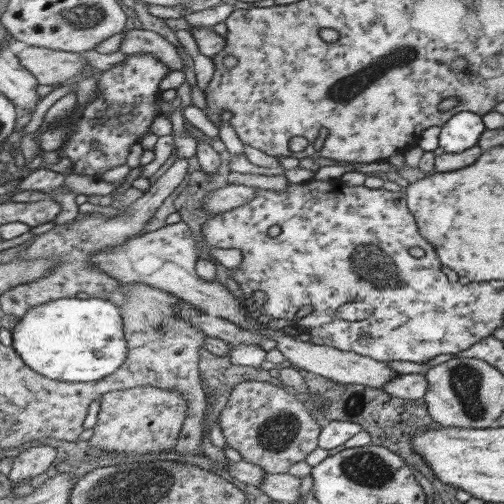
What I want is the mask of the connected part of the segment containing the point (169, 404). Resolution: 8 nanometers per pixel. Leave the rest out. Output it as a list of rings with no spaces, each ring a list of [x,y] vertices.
[[[144,386],[114,391],[101,398],[98,422],[89,443],[107,454],[163,454],[176,450],[188,420],[190,401],[179,389]]]

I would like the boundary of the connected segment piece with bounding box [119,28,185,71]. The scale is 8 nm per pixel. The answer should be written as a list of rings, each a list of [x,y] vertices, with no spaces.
[[[133,28],[126,31],[123,36],[123,43],[119,51],[125,55],[137,55],[137,53],[151,53],[167,64],[172,71],[180,71],[185,66],[185,60],[181,58],[175,44],[171,44],[167,38],[151,30]]]

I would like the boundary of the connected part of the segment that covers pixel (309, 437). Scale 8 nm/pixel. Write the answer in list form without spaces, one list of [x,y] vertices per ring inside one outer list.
[[[247,380],[234,389],[222,414],[220,427],[229,447],[238,451],[242,459],[257,465],[267,474],[287,474],[291,466],[303,461],[303,458],[318,446],[317,418],[283,388],[272,382]]]

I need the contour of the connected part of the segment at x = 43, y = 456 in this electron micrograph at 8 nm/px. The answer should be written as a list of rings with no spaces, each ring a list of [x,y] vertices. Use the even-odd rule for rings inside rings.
[[[37,444],[27,446],[17,456],[9,471],[10,480],[13,485],[26,482],[29,479],[47,473],[47,470],[53,466],[57,460],[57,450],[55,447]]]

